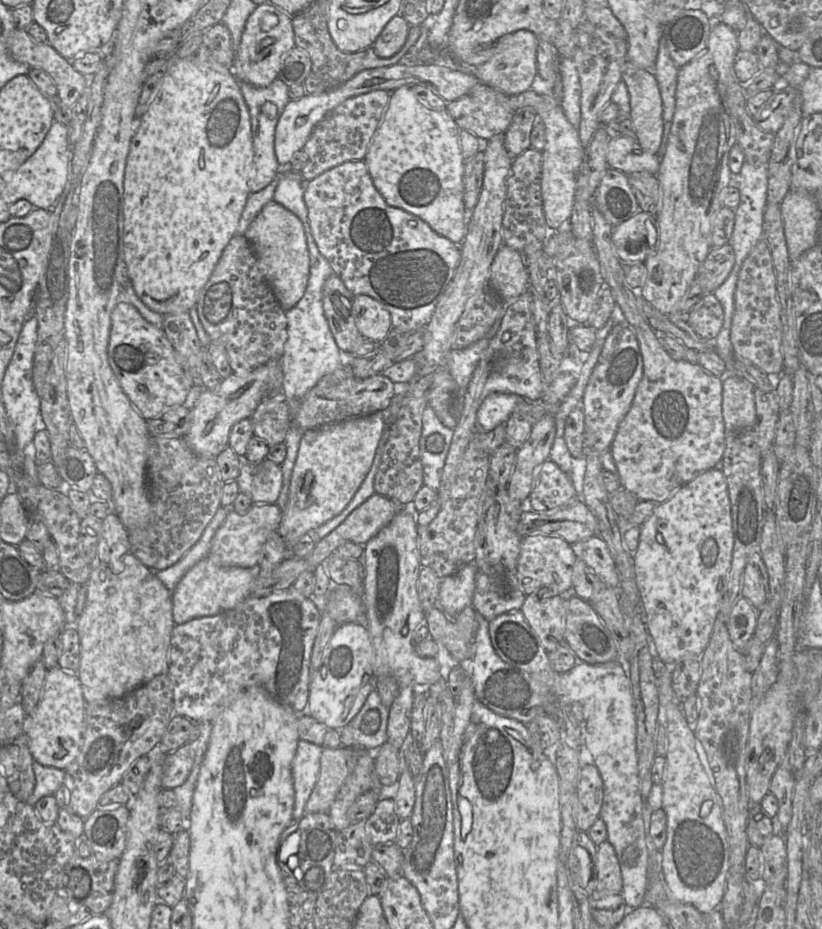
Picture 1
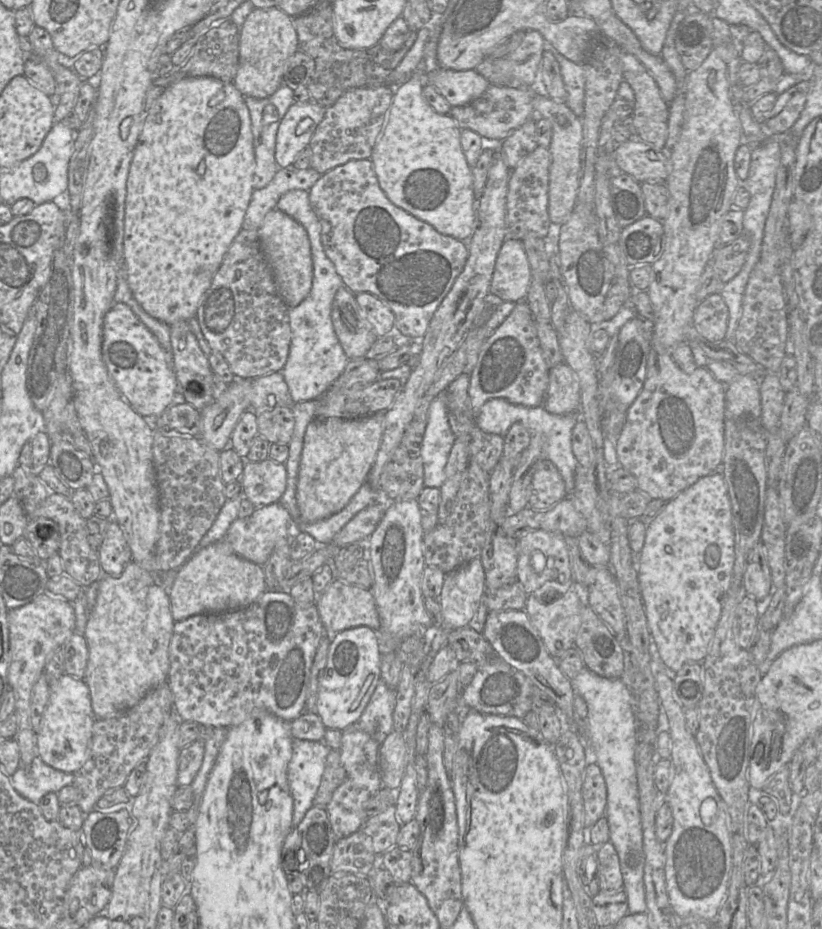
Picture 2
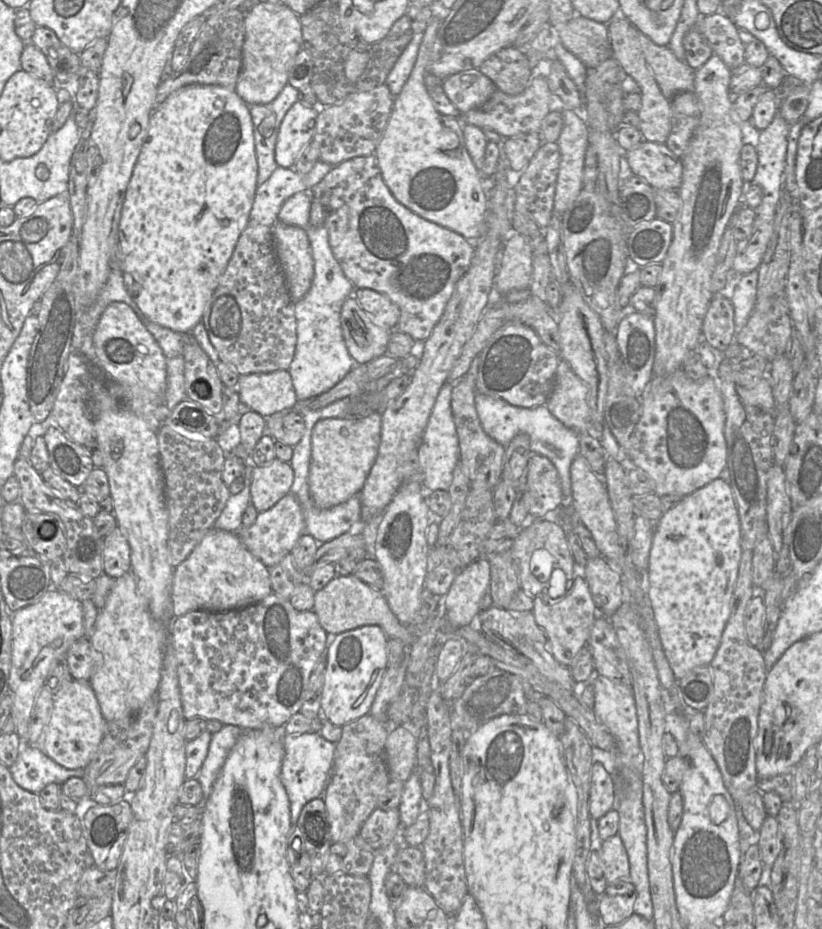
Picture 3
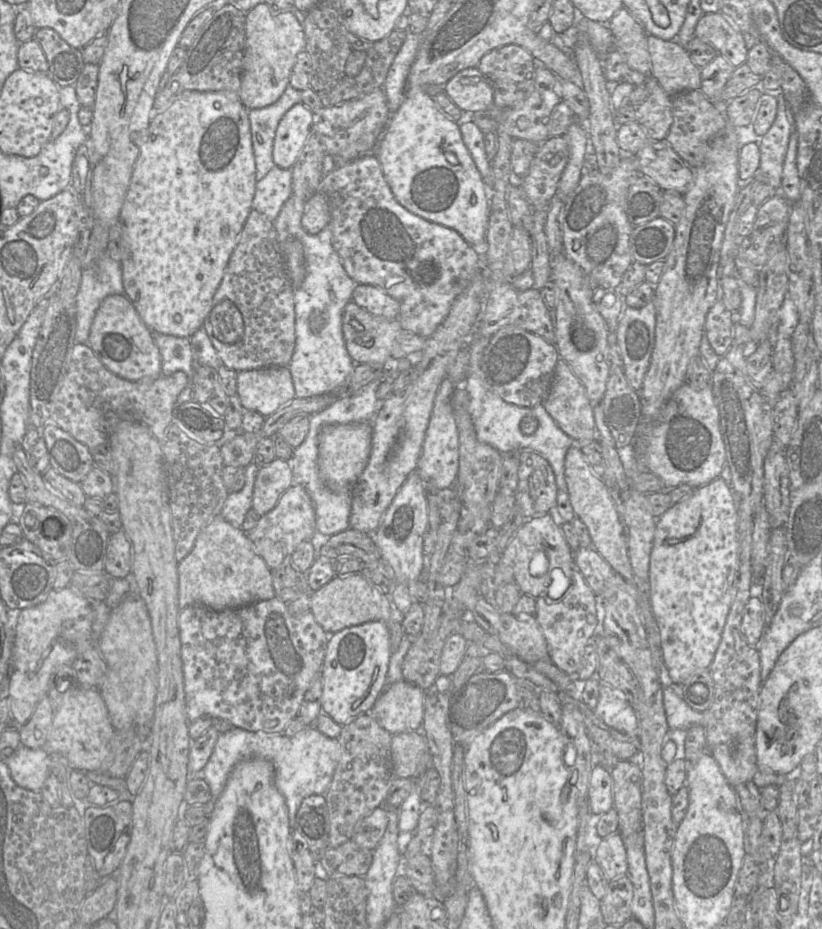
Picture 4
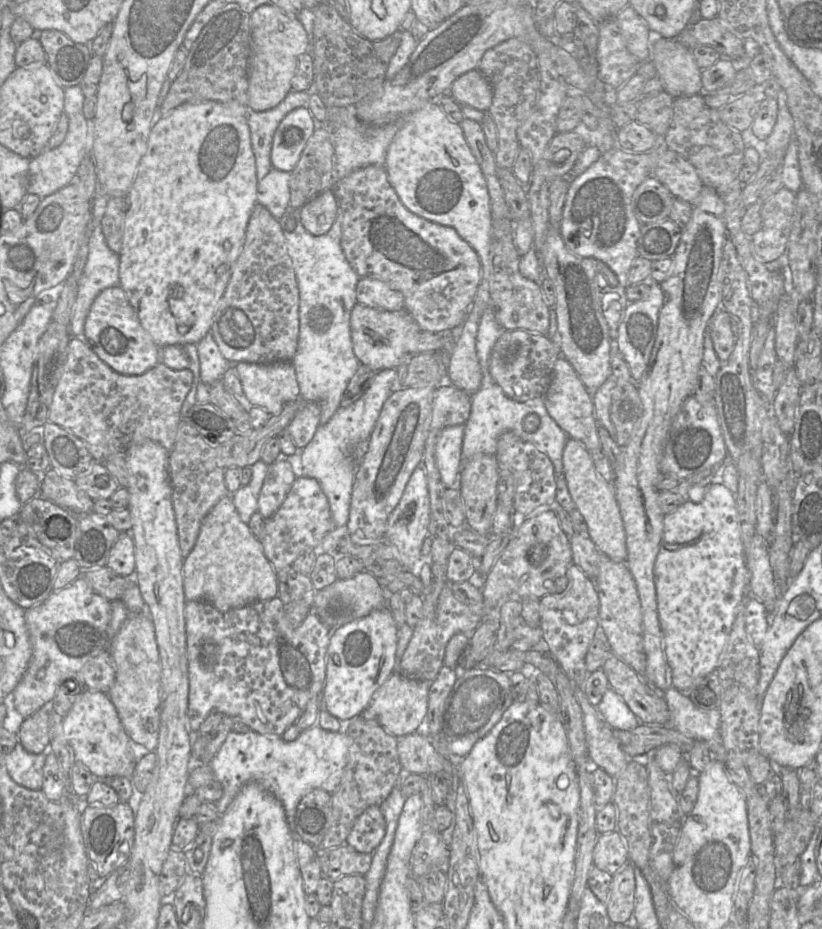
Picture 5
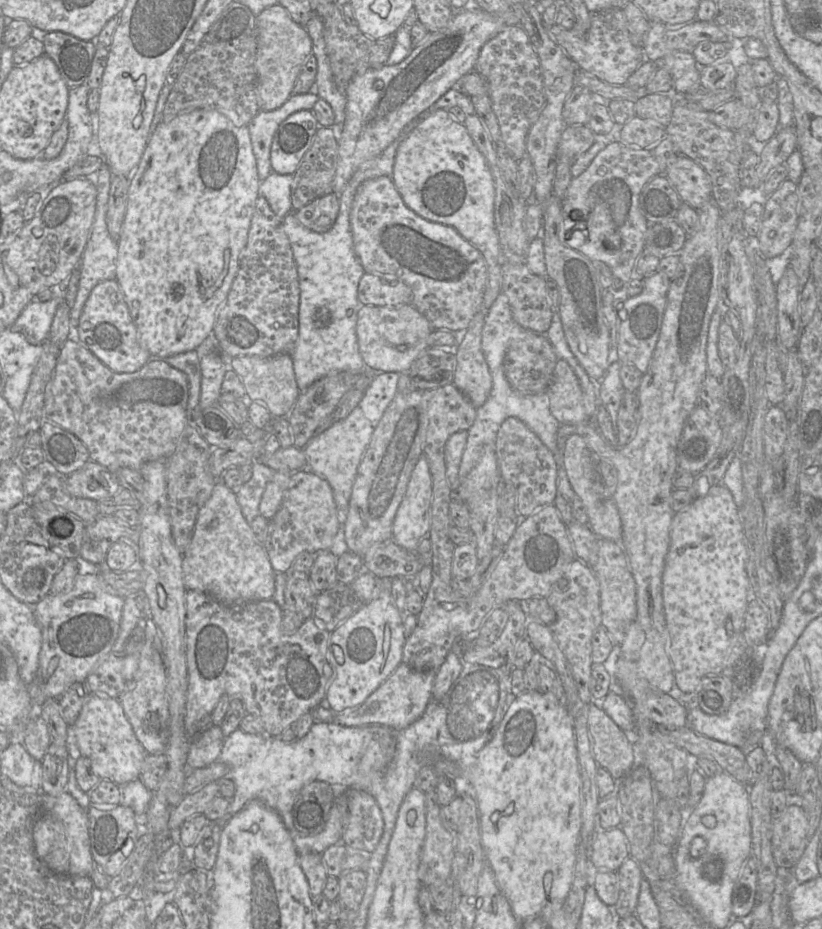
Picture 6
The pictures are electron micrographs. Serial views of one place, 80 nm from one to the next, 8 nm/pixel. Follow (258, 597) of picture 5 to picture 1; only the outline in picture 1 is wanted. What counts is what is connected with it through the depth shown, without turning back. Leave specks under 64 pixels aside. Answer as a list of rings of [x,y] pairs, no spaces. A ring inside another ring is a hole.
[[[209,556],[203,558],[184,575],[171,594],[174,623],[180,625],[195,618],[214,616],[233,609],[251,596],[258,574],[258,566],[223,567],[214,563]]]

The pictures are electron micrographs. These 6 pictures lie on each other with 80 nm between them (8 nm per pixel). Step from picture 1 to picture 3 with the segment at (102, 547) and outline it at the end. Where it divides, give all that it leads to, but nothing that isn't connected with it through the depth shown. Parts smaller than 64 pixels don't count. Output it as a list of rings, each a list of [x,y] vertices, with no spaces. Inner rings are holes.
[[[119,526],[104,538],[103,569],[114,579],[131,570],[130,546]]]

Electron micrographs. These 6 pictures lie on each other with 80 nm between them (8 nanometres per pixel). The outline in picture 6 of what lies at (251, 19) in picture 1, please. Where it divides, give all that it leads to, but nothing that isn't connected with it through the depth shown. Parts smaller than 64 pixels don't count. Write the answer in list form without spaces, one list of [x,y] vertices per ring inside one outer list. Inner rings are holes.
[[[280,4],[264,9],[256,16],[257,51],[255,69],[256,94],[260,111],[281,107],[293,94],[293,87],[308,57],[312,54],[312,42],[305,29],[296,23]]]

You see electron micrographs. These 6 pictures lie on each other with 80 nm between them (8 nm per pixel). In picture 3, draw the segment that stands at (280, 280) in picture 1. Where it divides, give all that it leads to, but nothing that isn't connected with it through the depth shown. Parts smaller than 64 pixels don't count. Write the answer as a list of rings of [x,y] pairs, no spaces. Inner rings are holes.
[[[277,221],[271,229],[275,252],[285,275],[290,298],[294,303],[298,302],[309,291],[314,276],[314,263],[308,236],[303,229],[280,221]]]

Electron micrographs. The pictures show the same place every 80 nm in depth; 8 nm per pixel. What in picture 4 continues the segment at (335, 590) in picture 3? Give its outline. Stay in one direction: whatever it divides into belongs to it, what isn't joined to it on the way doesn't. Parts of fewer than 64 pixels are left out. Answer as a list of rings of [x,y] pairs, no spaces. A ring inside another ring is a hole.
[[[361,573],[335,578],[312,592],[311,612],[327,633],[337,633],[343,629],[372,621],[387,623],[392,616],[389,597],[371,584]]]

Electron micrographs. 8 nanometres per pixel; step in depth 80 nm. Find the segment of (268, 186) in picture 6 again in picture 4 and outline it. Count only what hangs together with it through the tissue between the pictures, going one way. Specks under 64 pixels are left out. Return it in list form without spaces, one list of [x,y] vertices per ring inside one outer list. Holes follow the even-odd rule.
[[[276,165],[256,183],[252,209],[275,221],[284,203],[292,195],[292,171]]]

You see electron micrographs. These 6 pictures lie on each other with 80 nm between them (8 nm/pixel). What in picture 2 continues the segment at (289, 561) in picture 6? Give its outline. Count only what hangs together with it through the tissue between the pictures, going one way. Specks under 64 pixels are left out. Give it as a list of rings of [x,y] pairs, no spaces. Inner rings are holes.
[[[276,502],[262,508],[256,508],[247,518],[238,517],[235,519],[224,540],[231,545],[236,554],[262,566],[268,561],[278,542],[292,538],[292,531],[294,531],[294,522],[289,512],[280,502]]]

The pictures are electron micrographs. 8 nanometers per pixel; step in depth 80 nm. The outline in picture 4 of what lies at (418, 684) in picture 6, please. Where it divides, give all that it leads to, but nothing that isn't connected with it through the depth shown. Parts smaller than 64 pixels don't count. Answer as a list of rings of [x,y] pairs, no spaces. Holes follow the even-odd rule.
[[[405,680],[383,689],[370,714],[391,735],[423,726],[425,691]]]

